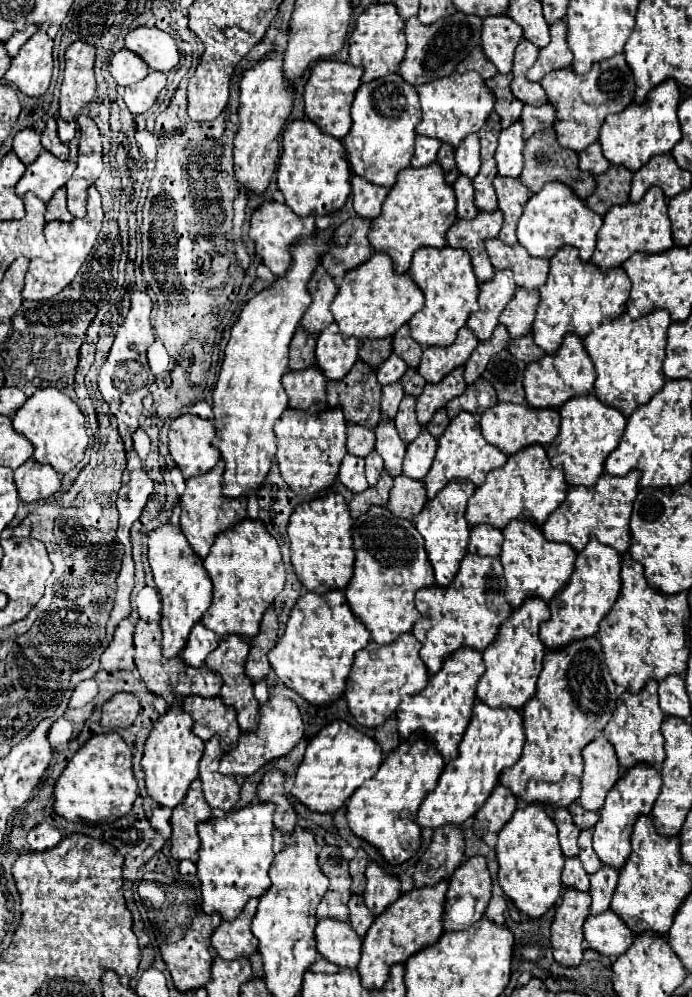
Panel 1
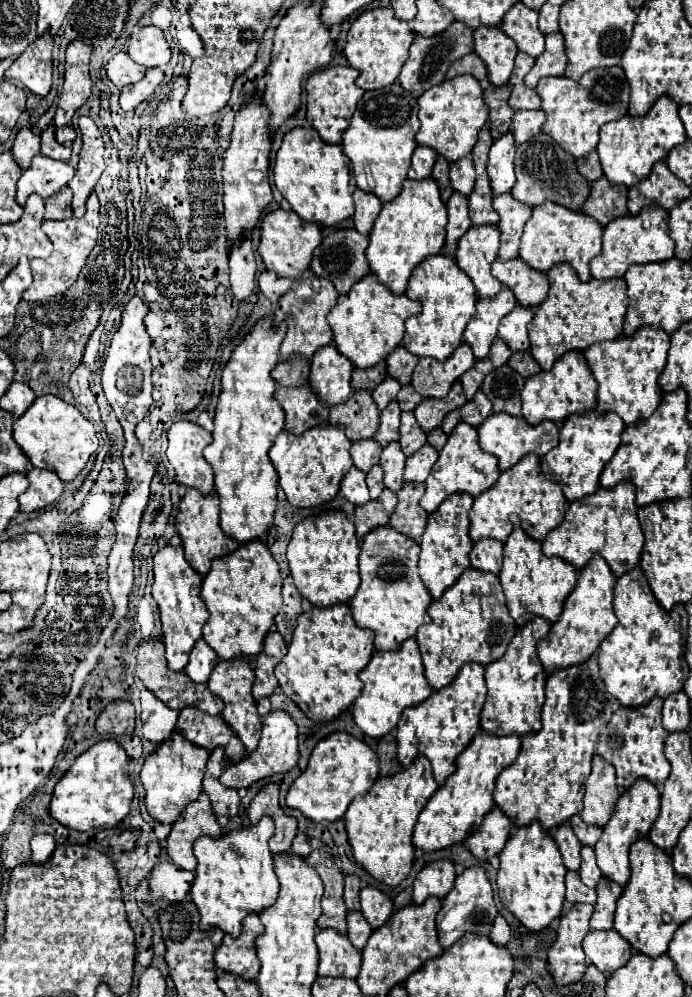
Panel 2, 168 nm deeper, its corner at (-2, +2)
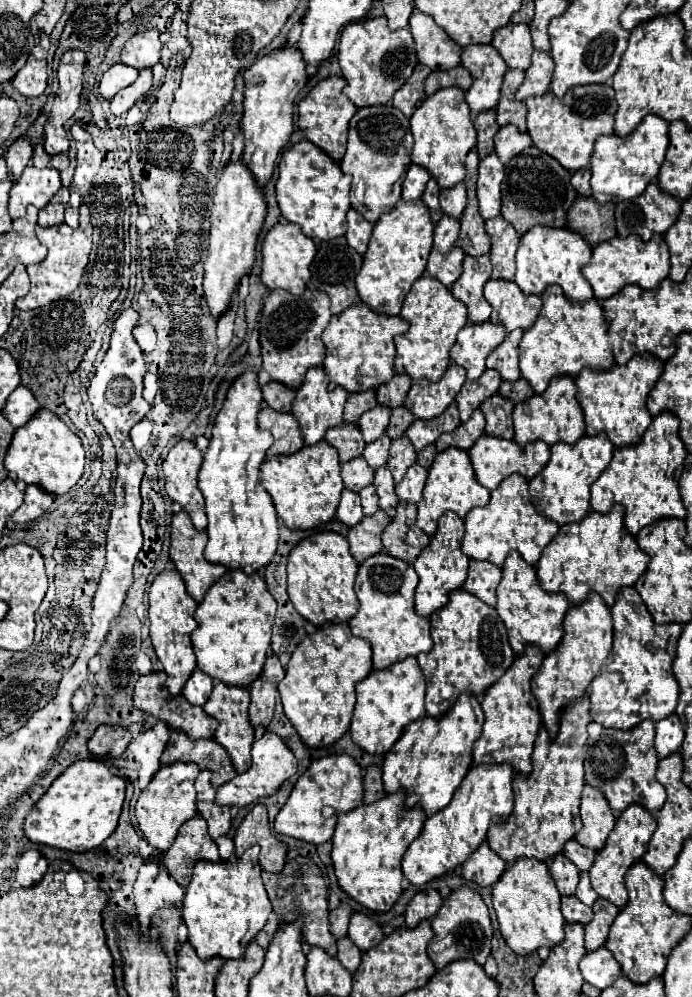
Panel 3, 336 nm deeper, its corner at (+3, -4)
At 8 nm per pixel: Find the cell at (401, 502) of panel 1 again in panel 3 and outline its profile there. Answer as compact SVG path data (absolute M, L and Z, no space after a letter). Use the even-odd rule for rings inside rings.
M400 502L396 516L390 520L382 534L384 550L396 558L414 564L414 558L430 542L430 536L416 526L416 504Z

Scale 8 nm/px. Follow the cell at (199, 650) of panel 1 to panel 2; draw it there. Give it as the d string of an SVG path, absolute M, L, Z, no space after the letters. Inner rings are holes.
M199 640L191 652L189 664L185 666L185 674L195 680L197 684L207 684L215 664L219 662L219 656L211 652L211 648L205 644L205 640Z

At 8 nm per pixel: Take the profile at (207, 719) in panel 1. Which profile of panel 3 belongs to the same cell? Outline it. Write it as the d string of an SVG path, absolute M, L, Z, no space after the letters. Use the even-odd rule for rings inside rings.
M182 730L172 732L160 762L162 764L194 762L202 770L212 770L214 788L218 788L220 784L224 784L224 782L228 782L228 780L232 780L236 776L230 754L214 738L192 740Z

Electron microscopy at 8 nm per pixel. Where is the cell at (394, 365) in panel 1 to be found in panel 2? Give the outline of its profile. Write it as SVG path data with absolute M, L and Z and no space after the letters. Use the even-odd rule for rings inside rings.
M387 376L387 378L371 392L371 396L375 398L375 404L377 404L379 412L383 412L383 410L387 408L387 404L391 404L391 402L395 400L399 388L401 388L401 384L399 384L397 380L393 380L393 378Z

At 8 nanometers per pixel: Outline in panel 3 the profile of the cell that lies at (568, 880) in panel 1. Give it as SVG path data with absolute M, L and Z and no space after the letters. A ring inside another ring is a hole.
M562 896L562 914L566 922L588 924L592 920L592 908L580 902L576 896Z

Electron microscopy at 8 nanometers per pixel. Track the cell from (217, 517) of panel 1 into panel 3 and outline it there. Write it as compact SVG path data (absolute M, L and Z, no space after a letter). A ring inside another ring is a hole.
M180 510L180 512L176 512L176 514L172 516L170 558L174 560L174 564L176 564L176 568L178 568L178 572L180 572L180 576L184 578L188 594L190 594L196 602L200 602L202 596L206 594L208 586L214 584L214 582L226 572L226 566L216 566L216 564L212 564L212 562L206 562L206 558L204 558L206 542L208 542L206 530L198 530L198 528L192 524L192 520L190 520L190 516L188 516L186 510Z

